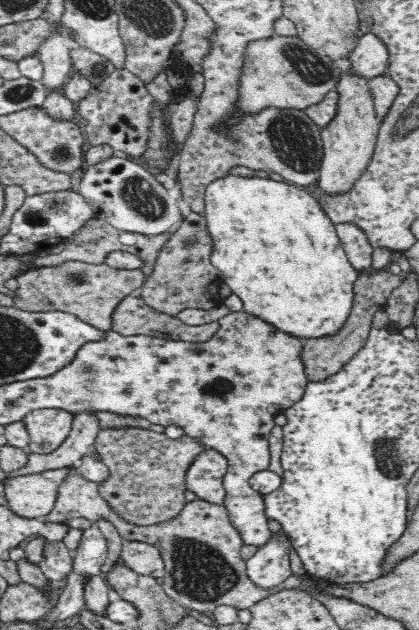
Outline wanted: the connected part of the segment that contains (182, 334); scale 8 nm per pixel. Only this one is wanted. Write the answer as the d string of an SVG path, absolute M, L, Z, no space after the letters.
M135 294L127 296L116 308L111 316L111 329L123 336L147 335L167 340L181 340L189 343L205 342L209 340L220 327L220 321L199 326L189 326L181 322L177 316L166 315L147 307L141 297Z

